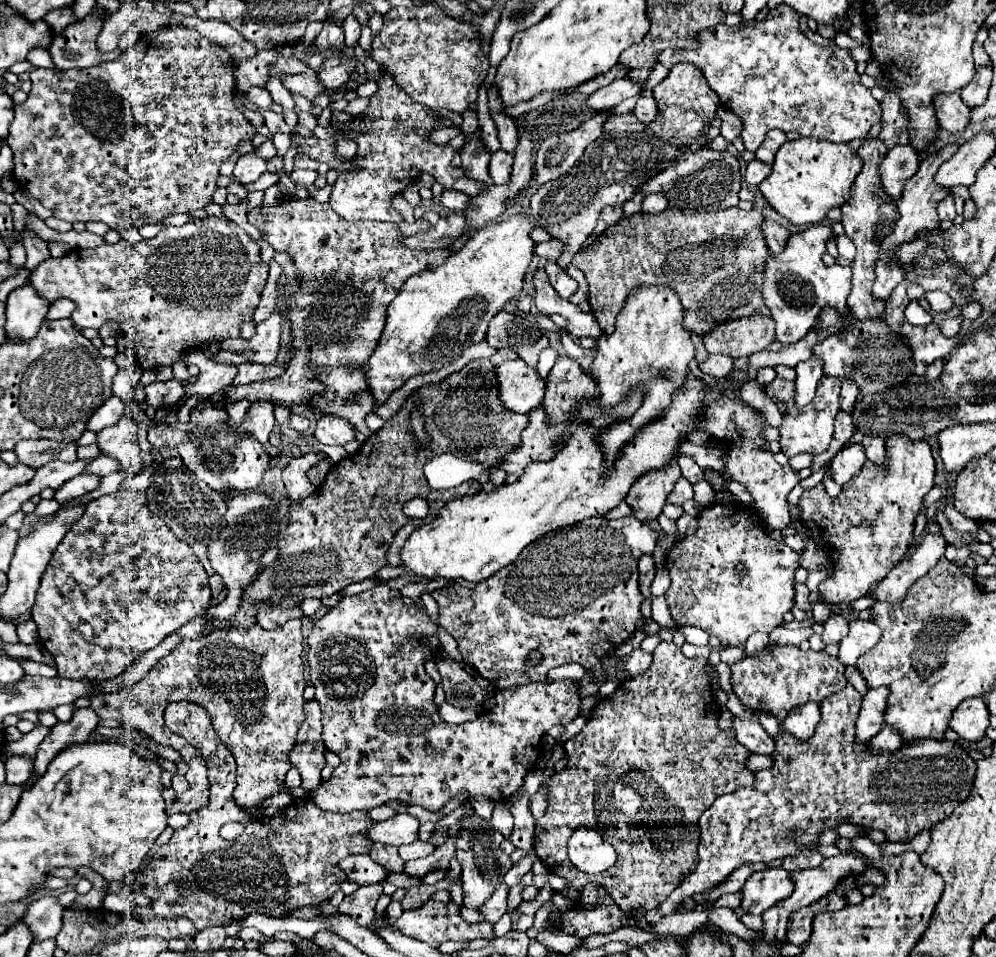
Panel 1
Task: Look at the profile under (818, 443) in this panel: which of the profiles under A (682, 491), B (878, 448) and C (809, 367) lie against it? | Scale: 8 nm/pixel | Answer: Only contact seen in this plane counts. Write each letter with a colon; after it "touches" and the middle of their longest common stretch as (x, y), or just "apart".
A: apart
B: apart
C: touches (810, 401)

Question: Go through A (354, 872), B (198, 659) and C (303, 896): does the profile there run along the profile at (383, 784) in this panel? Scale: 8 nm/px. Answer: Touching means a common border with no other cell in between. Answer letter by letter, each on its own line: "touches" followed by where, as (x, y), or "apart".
A: apart
B: touches (304, 657)
C: touches (333, 812)

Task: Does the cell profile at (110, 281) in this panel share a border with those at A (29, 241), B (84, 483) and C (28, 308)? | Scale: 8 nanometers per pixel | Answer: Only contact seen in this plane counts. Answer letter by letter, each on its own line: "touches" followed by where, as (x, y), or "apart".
A: touches (40, 264)
B: apart
C: touches (38, 291)

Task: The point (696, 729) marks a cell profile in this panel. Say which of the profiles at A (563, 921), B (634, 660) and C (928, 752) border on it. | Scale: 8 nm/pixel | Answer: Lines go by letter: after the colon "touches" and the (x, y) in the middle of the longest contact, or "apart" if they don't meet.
A: touches (618, 906)
B: touches (643, 672)
C: touches (699, 839)

